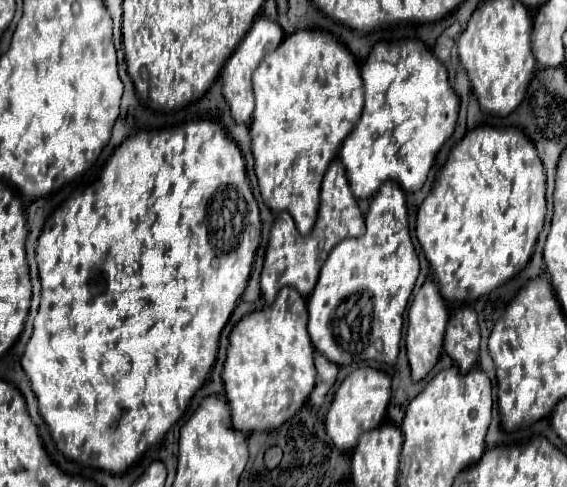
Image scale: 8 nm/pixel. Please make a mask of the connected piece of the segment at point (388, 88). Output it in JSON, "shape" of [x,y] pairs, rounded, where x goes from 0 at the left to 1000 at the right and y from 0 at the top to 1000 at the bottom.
{"shape":[[[711,80],[697,88],[665,88],[637,138],[644,183],[644,220],[623,273],[601,298],[601,331],[612,347],[612,372],[630,409],[651,409],[679,372],[697,372],[714,396],[735,396],[767,331],[781,294],[799,277],[810,199],[792,175],[785,133],[739,80]]]}

